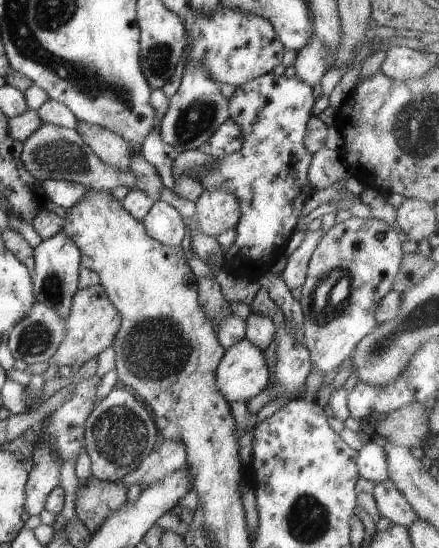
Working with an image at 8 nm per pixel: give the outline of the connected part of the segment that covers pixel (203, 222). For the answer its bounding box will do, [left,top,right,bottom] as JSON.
[194,189,241,238]

